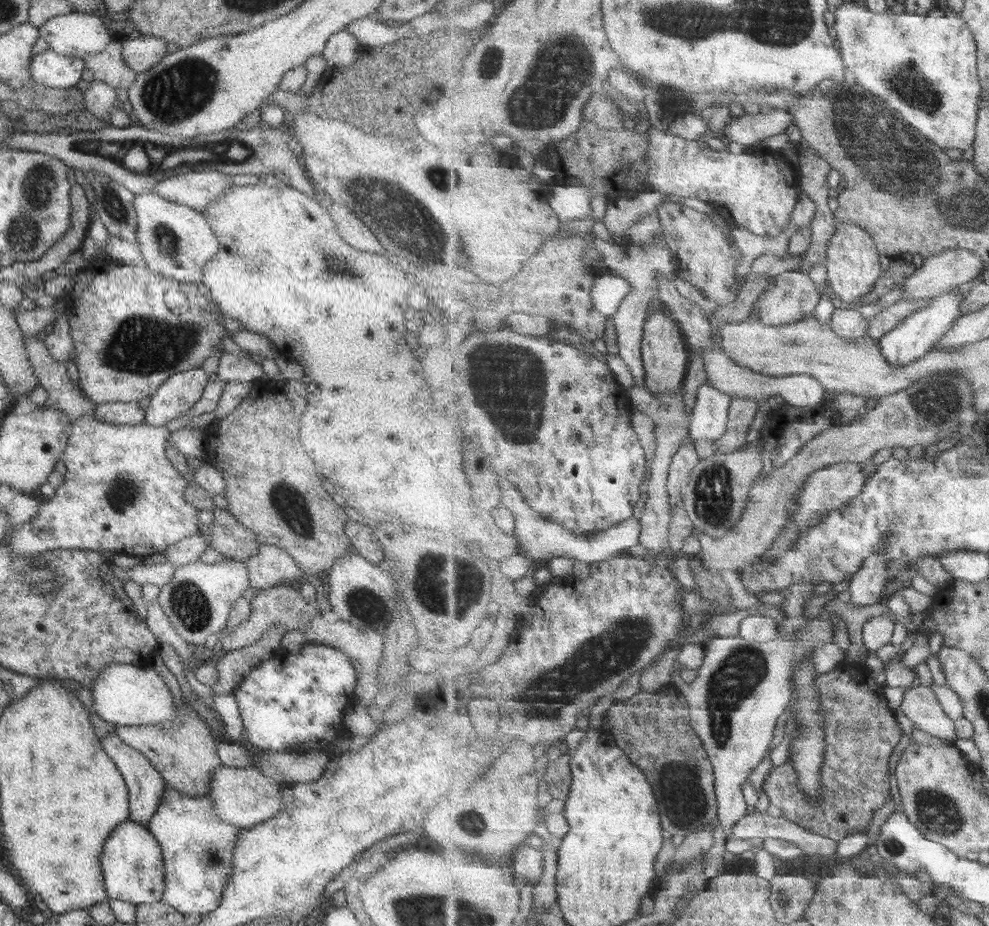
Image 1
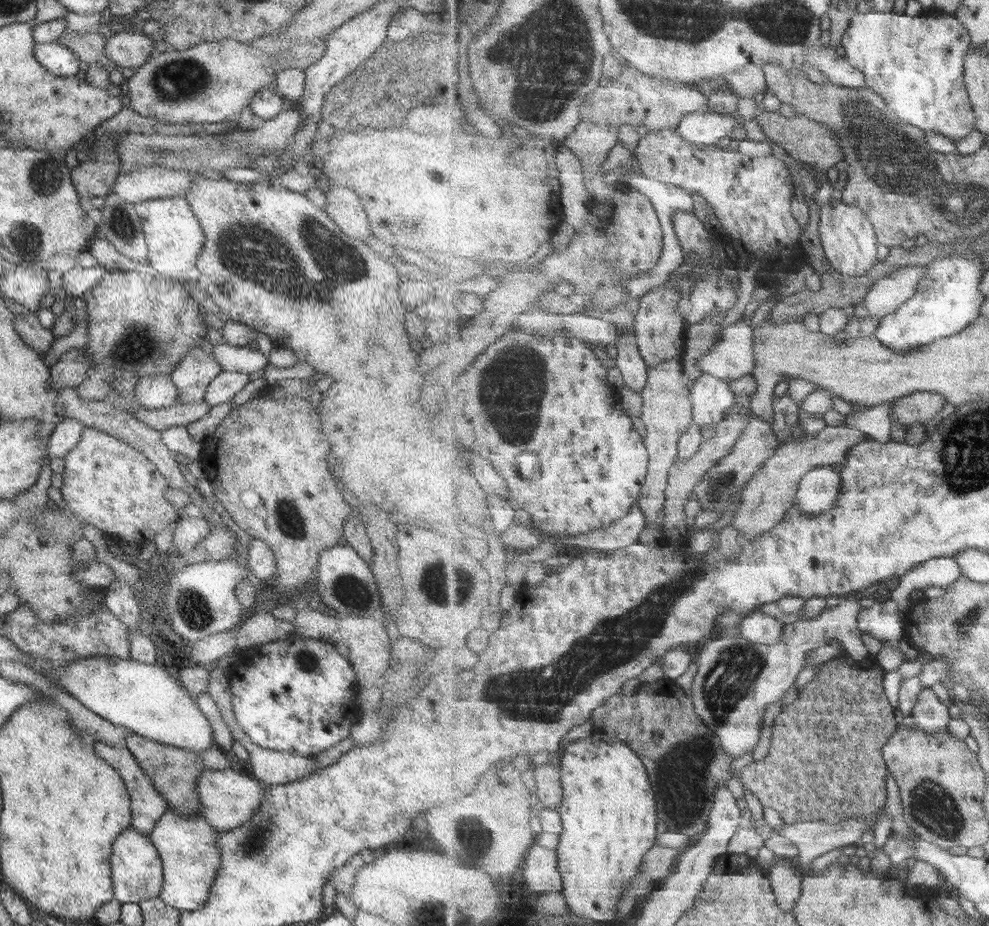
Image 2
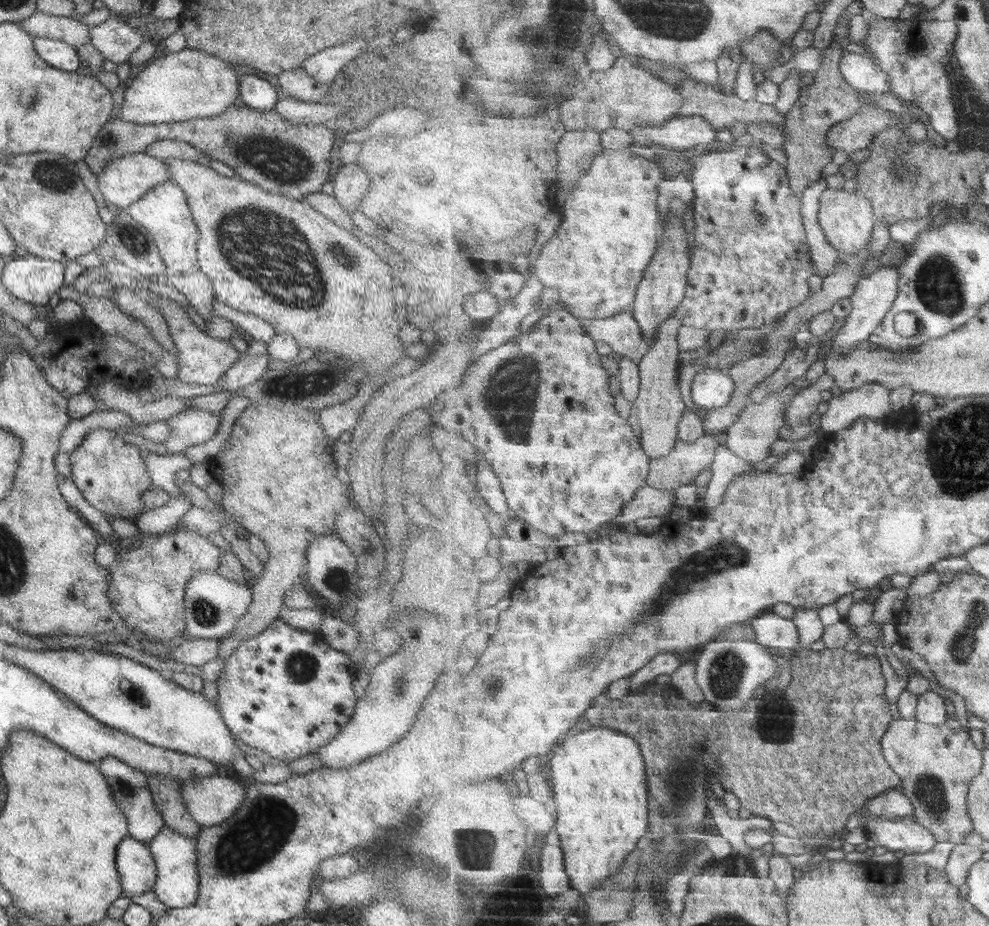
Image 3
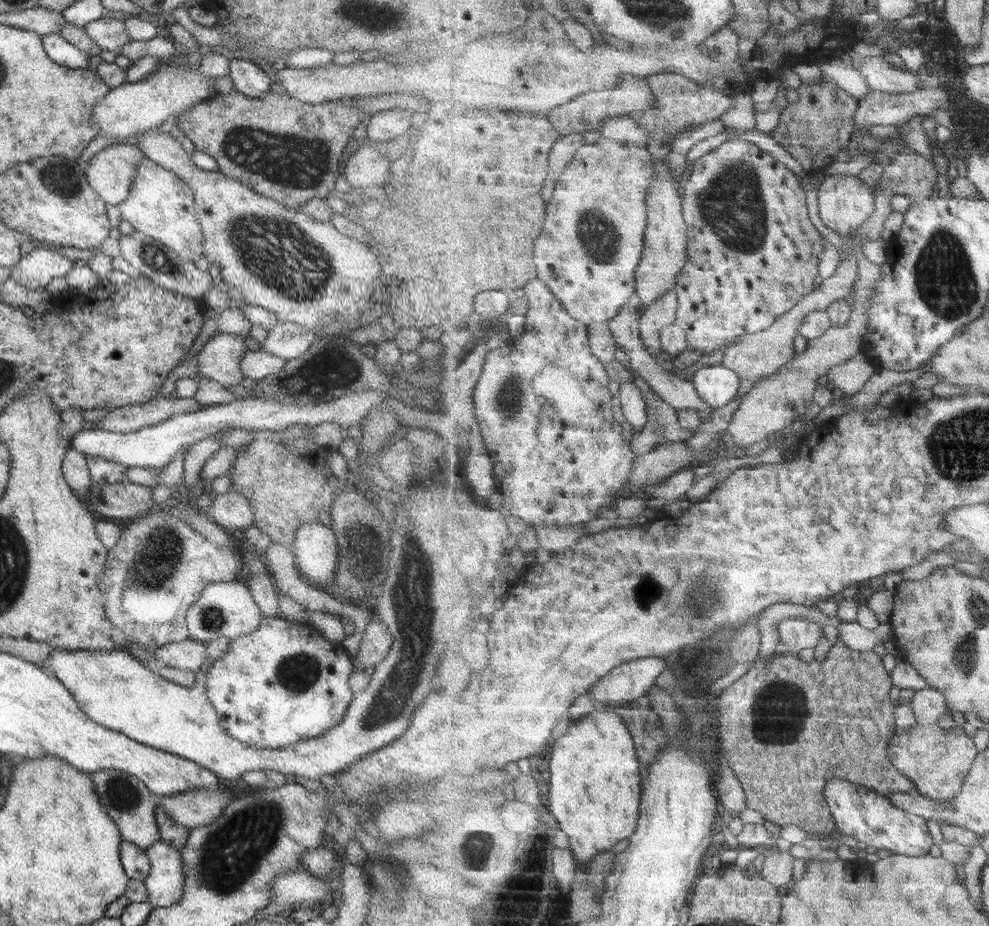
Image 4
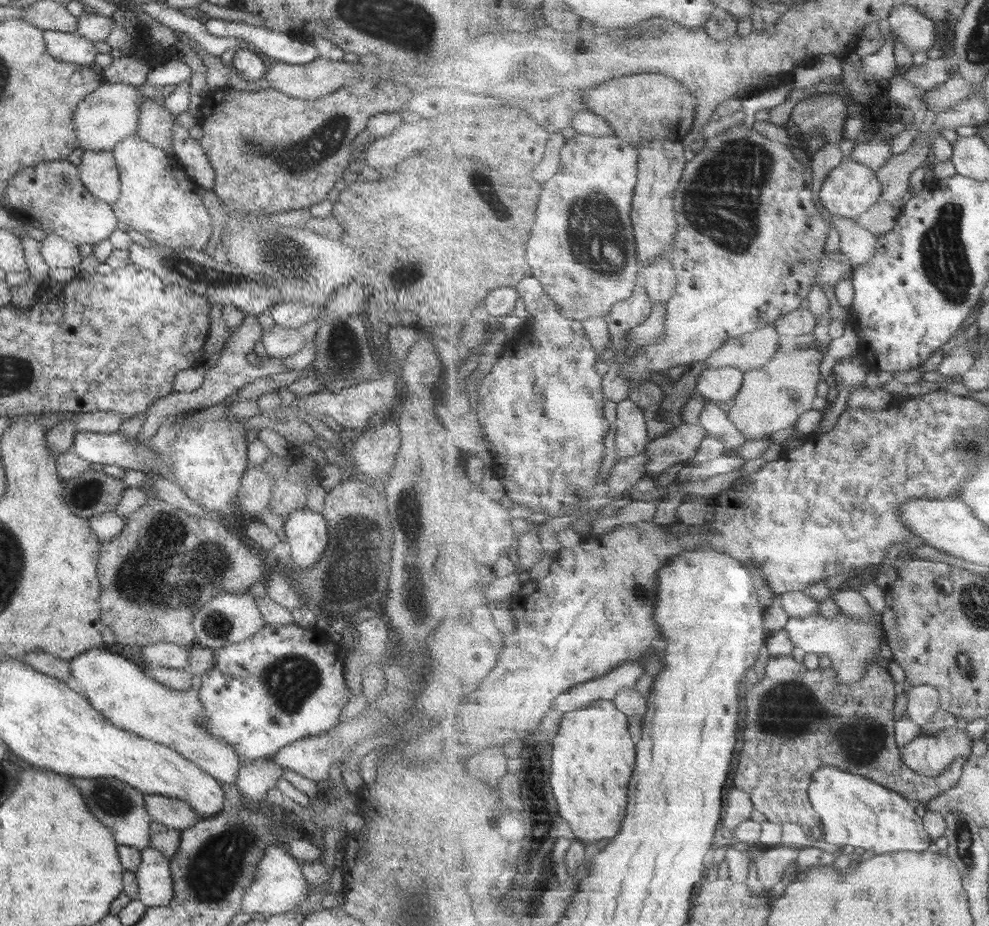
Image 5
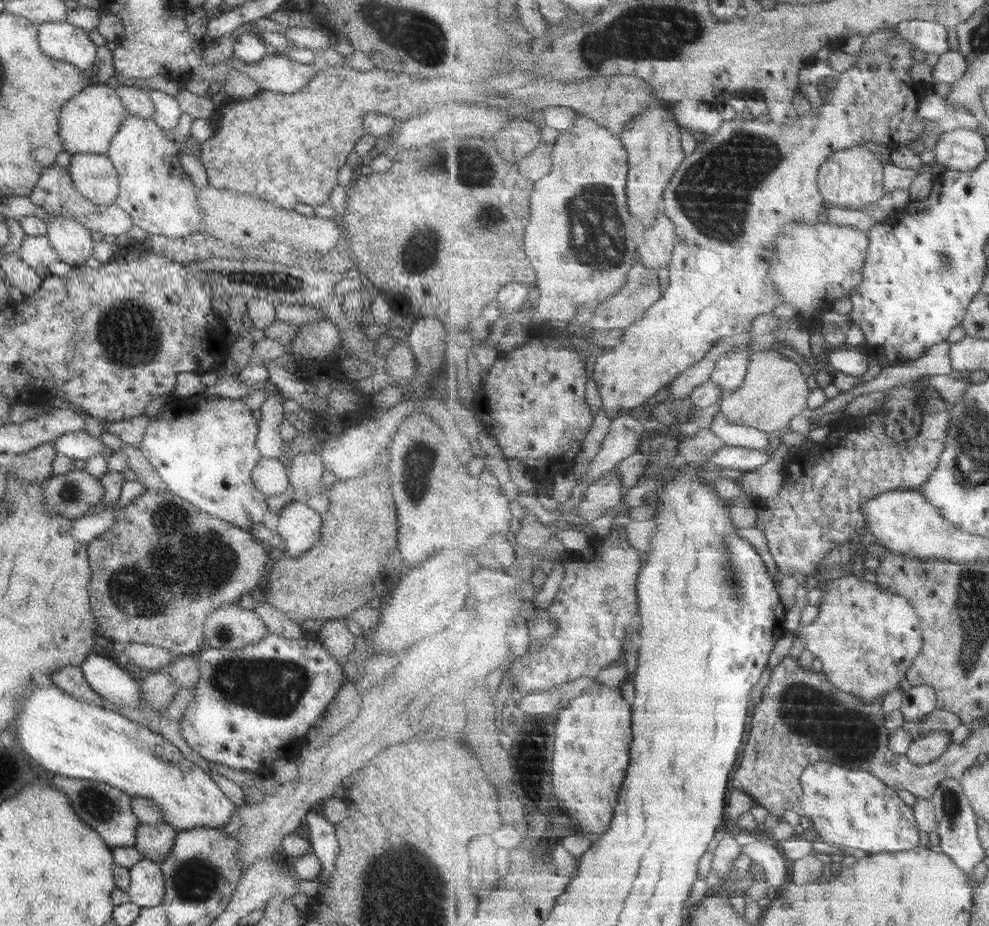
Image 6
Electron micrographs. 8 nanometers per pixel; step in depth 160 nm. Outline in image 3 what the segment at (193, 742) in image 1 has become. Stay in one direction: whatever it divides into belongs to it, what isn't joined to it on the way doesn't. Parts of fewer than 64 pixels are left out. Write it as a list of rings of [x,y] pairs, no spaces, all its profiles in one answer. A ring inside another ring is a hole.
[[[163,774],[146,776],[146,782],[164,827],[185,838],[195,839],[201,827],[191,820],[189,811],[181,800],[180,785],[165,778]]]

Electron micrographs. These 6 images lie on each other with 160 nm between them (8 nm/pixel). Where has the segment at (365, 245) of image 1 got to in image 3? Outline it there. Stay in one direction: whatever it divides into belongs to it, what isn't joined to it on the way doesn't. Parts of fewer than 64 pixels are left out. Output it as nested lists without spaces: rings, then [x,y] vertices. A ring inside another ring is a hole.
[[[353,162],[339,169],[332,187],[337,204],[348,214],[350,210],[359,210],[369,181],[365,171]]]

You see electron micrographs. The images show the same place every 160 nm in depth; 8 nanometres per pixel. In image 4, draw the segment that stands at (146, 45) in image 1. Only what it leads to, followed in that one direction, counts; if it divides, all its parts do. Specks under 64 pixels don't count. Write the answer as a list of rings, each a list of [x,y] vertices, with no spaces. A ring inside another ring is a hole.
[[[105,15],[86,24],[84,31],[101,50],[109,50],[114,55],[123,44],[130,41],[122,22]]]

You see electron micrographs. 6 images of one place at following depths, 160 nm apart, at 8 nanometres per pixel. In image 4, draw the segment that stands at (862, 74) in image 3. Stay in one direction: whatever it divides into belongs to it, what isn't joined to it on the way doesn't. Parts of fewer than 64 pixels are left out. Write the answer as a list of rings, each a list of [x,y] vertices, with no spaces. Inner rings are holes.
[[[883,55],[867,57],[857,61],[857,68],[865,76],[872,90],[887,93],[912,93],[919,88],[917,74],[897,69]]]

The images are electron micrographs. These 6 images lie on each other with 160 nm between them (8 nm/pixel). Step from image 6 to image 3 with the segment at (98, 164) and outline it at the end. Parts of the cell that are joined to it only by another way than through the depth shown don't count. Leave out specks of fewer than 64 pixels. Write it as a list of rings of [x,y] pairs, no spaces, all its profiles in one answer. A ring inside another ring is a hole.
[[[144,152],[118,156],[107,163],[107,166],[96,176],[97,186],[105,201],[110,202],[119,209],[126,209],[137,202],[146,192],[154,186],[170,179],[168,170],[161,161],[147,156]]]

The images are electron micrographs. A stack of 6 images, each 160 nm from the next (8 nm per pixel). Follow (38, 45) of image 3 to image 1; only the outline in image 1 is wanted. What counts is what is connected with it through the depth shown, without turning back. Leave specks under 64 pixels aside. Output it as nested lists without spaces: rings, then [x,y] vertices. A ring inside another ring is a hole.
[[[45,50],[32,56],[29,63],[29,77],[34,84],[45,89],[74,87],[83,72],[84,60],[61,56],[53,50]]]

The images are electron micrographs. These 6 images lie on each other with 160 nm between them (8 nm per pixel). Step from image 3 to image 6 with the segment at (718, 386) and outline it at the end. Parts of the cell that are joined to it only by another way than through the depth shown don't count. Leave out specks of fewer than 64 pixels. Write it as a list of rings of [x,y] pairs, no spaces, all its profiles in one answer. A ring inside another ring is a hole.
[[[731,351],[716,364],[710,380],[718,382],[725,392],[735,392],[744,384],[751,353],[745,351]]]

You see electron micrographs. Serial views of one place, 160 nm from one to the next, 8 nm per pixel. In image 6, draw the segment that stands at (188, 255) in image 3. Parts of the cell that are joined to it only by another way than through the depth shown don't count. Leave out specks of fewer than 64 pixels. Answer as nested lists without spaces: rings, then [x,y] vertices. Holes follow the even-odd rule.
[[[128,114],[113,135],[105,155],[118,174],[118,195],[114,203],[130,218],[133,226],[148,235],[172,239],[197,232],[203,234],[199,190],[181,168],[178,144],[167,140],[166,134],[153,120]]]

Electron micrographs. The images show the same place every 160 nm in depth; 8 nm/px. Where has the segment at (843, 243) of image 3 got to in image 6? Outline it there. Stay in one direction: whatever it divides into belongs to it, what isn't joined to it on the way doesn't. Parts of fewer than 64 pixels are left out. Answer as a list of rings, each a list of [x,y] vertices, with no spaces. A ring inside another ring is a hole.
[[[859,145],[838,150],[820,168],[818,185],[825,202],[837,208],[861,211],[868,204],[881,200],[887,191],[884,185],[884,166],[877,154]]]

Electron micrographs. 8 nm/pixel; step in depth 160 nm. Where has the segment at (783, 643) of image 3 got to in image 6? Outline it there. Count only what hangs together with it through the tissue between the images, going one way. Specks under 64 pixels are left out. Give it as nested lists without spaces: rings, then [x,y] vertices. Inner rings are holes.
[[[843,576],[839,579],[833,579],[830,583],[827,584],[825,589],[826,594],[824,594],[824,604],[818,606],[820,608],[820,616],[818,620],[810,625],[801,625],[799,624],[797,628],[797,633],[799,638],[804,643],[805,648],[809,649],[817,659],[820,659],[823,664],[823,669],[821,672],[825,672],[828,675],[833,684],[842,691],[845,691],[849,694],[857,695],[867,702],[872,702],[872,700],[877,697],[886,697],[887,694],[893,690],[893,688],[899,688],[901,680],[906,678],[909,667],[913,664],[913,661],[920,656],[920,652],[924,647],[924,634],[922,631],[922,624],[919,613],[916,611],[916,608],[900,594],[895,594],[894,590],[890,588],[884,588],[880,586],[877,582],[869,582],[863,576]]]

